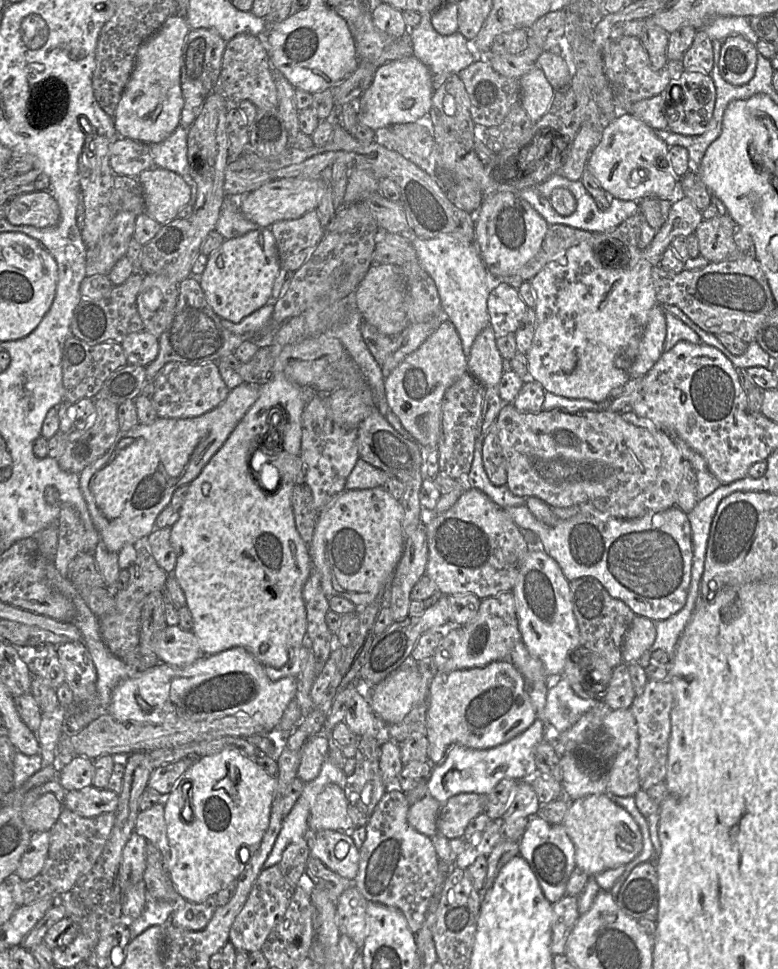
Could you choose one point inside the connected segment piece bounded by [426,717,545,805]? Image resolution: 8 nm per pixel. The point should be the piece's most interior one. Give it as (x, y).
(464, 770)

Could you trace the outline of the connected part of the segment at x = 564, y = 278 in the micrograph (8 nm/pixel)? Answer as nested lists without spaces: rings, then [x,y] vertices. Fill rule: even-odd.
[[[677,196],[671,205],[668,218],[657,231],[653,241],[644,249],[624,245],[618,239],[608,239],[613,243],[603,245],[598,254],[594,247],[581,242],[568,248],[556,260],[547,263],[531,280],[536,303],[536,328],[532,345],[527,353],[529,379],[542,385],[545,391],[573,399],[587,399],[601,403],[610,392],[630,380],[629,368],[635,360],[641,339],[648,323],[651,309],[658,304],[652,279],[653,267],[659,265],[664,251],[671,248],[672,240],[678,235],[689,236],[695,233],[702,222],[702,211],[687,198]],[[620,256],[615,264],[604,265],[601,258],[610,262]]]

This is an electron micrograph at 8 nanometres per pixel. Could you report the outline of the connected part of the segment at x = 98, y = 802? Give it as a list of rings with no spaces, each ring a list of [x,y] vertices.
[[[85,787],[81,790],[66,791],[63,807],[80,816],[92,818],[103,813],[115,813],[119,795],[107,788]]]

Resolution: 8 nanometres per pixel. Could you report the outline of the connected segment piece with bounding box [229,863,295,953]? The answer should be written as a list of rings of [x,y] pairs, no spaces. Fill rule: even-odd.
[[[279,863],[261,870],[243,908],[230,928],[229,942],[236,951],[251,953],[262,949],[272,929],[285,915],[294,891],[295,888],[290,886],[283,876]]]

